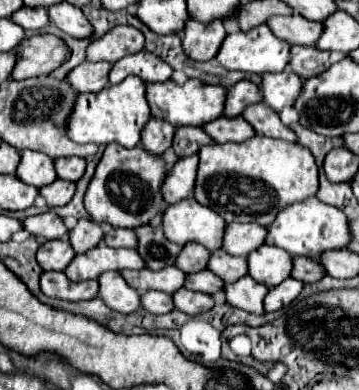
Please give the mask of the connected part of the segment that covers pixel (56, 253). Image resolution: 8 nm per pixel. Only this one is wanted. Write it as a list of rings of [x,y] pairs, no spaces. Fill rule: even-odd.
[[[67,239],[45,241],[37,251],[37,263],[45,271],[49,271],[49,269],[63,271],[73,257],[75,257],[75,251],[71,249],[71,243]]]

